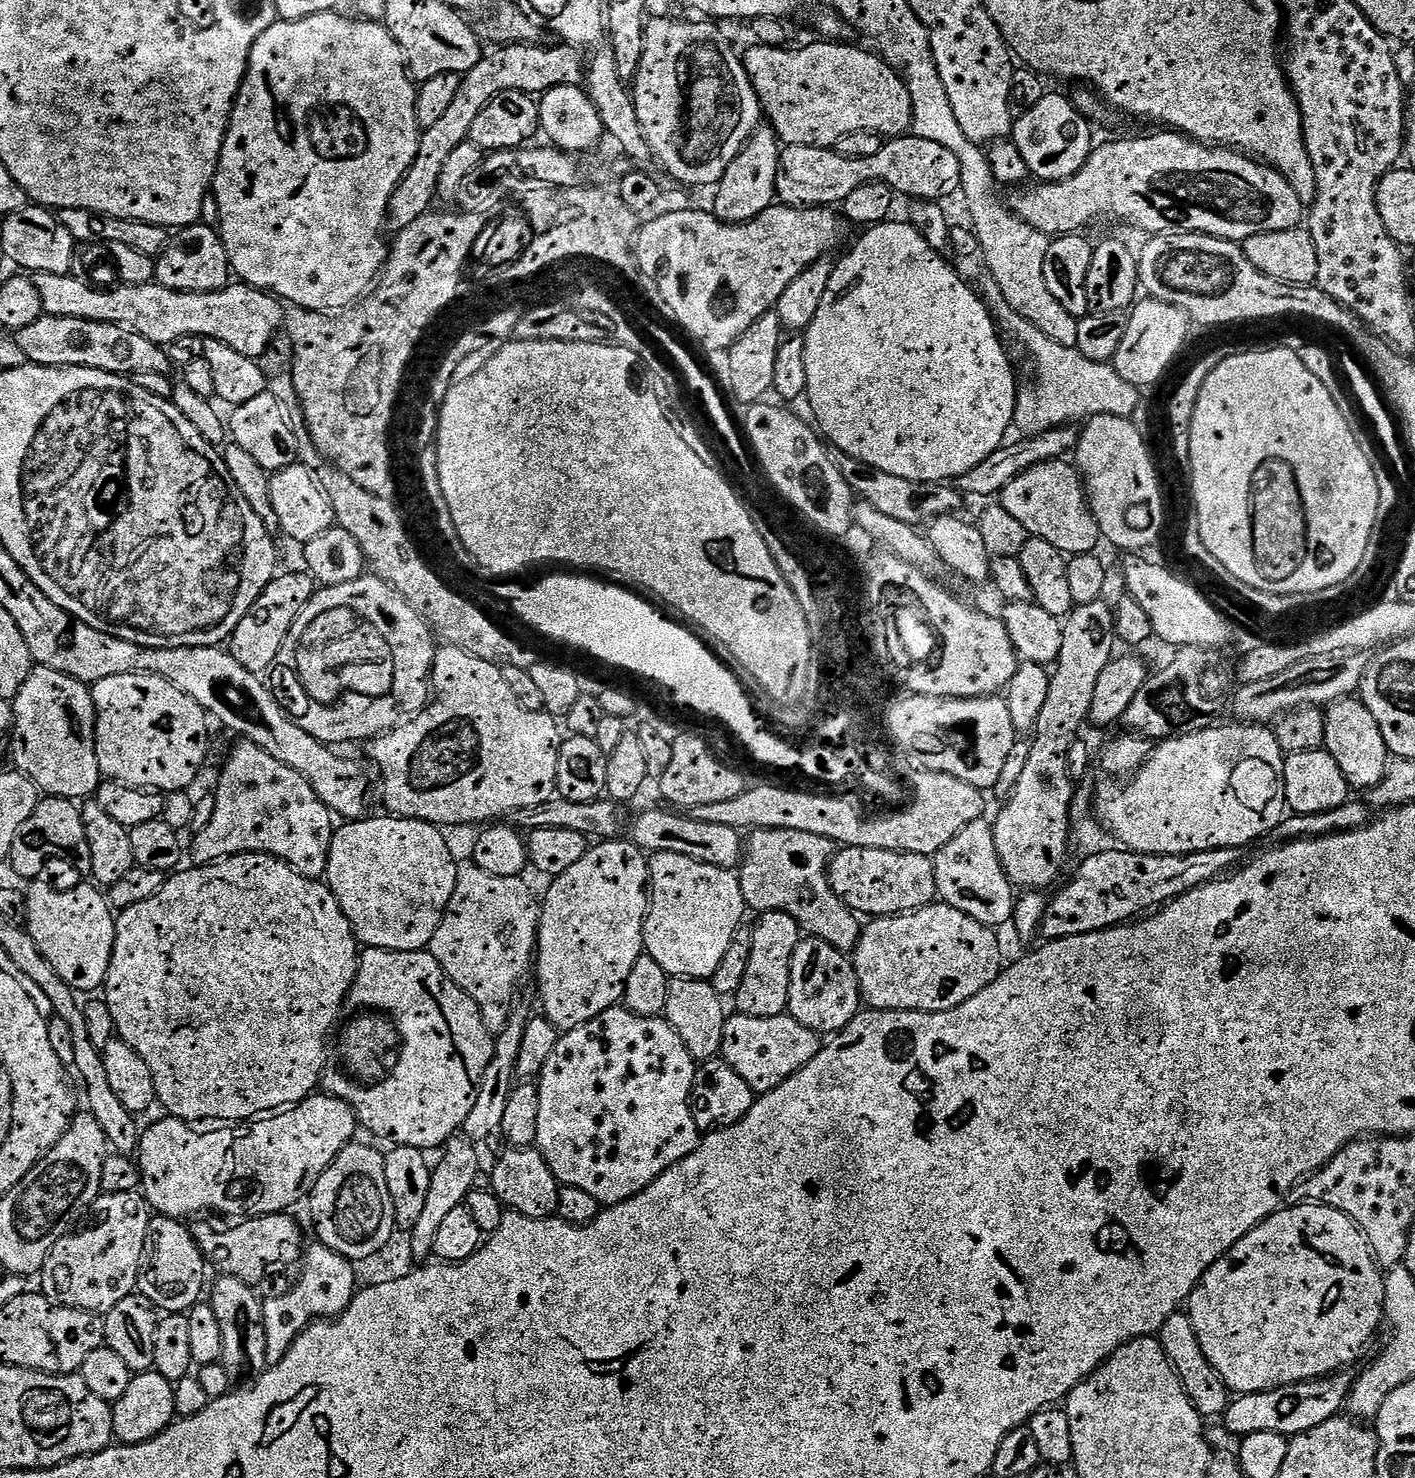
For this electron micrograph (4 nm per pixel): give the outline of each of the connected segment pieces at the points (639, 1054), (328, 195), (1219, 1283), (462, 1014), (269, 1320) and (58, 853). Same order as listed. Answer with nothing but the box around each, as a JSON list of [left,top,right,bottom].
[[535,1006,702,1206],[211,10,422,314],[1186,1204,1386,1394],[323,948,494,1150],[264,1242,358,1366],[10,796,91,882]]

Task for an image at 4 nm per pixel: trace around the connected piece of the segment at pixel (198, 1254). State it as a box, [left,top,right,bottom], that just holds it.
[136,1215,206,1314]

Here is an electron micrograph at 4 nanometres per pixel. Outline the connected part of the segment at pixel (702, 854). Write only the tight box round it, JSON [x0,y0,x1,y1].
[630,808,746,870]

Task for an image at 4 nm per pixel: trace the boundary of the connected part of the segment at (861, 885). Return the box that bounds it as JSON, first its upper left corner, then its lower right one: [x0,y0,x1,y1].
[829,847,937,917]

